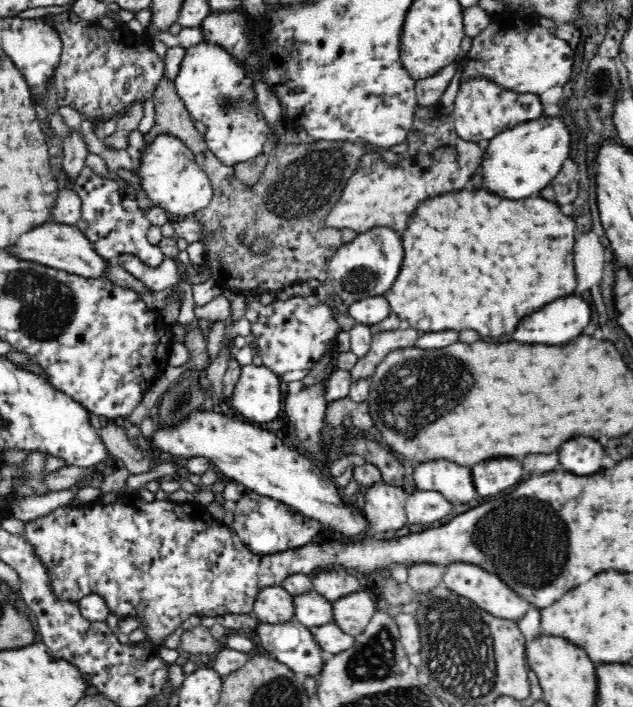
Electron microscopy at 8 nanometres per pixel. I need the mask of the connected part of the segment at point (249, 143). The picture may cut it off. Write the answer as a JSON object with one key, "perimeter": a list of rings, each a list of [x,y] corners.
{"perimeter":[[[202,40],[185,48],[174,84],[193,120],[200,120],[207,126],[203,134],[207,150],[213,152],[220,162],[236,166],[263,153],[267,129],[256,101],[253,79],[224,47]]]}

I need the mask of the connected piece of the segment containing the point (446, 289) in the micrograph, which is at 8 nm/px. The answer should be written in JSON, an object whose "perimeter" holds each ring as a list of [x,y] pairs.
{"perimeter":[[[458,190],[418,203],[411,218],[400,235],[405,254],[400,274],[384,295],[392,312],[418,332],[472,328],[482,336],[508,334],[514,332],[520,318],[576,288],[572,258],[576,222],[562,214],[556,202],[544,198],[510,202],[488,190]]]}

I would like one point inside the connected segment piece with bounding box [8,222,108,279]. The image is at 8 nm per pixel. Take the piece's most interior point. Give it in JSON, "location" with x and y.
{"location":[64,247]}

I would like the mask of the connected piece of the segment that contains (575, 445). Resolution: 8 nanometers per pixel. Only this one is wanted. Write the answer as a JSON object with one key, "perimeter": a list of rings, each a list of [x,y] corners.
{"perimeter":[[[574,438],[560,446],[560,464],[572,474],[590,476],[602,470],[604,446],[592,438]]]}

